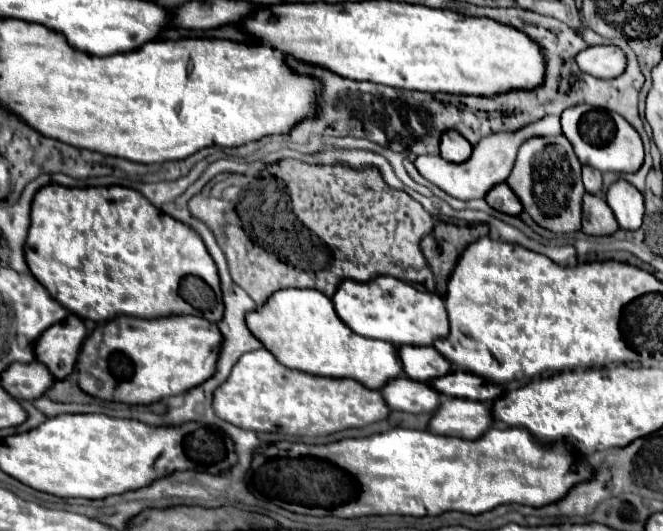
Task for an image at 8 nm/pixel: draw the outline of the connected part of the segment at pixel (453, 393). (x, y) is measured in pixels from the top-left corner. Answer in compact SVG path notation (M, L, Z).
M453 371L439 379L435 379L433 389L447 397L461 397L471 401L493 401L503 393L503 387L495 387L493 383L483 383L483 379L475 379L475 375L467 375L465 371Z

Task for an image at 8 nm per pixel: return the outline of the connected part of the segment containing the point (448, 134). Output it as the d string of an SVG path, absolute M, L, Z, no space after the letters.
M445 131L441 139L441 157L451 163L465 163L473 153L471 143L463 139L457 131Z

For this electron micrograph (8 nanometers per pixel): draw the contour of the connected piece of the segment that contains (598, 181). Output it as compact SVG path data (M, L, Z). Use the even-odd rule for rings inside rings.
M583 167L583 183L585 183L585 191L597 195L603 187L603 175L601 171L595 171L593 167Z

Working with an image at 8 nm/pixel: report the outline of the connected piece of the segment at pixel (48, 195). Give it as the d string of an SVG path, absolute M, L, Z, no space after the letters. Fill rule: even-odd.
M47 185L39 189L31 203L25 261L31 275L49 295L83 321L105 323L117 315L151 319L193 313L197 317L211 317L221 301L217 267L201 237L187 225L163 215L163 211L147 203L139 191L119 185L85 189Z

